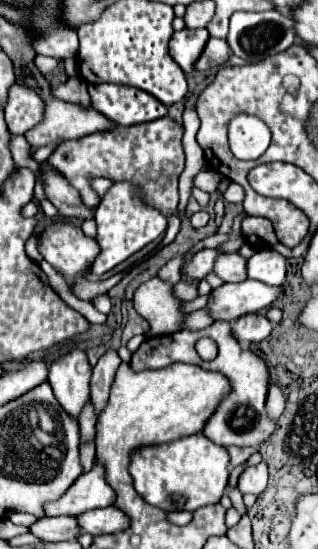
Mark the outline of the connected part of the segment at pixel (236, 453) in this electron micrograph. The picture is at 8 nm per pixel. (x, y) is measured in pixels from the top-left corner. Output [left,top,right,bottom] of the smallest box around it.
[227,447,255,467]

